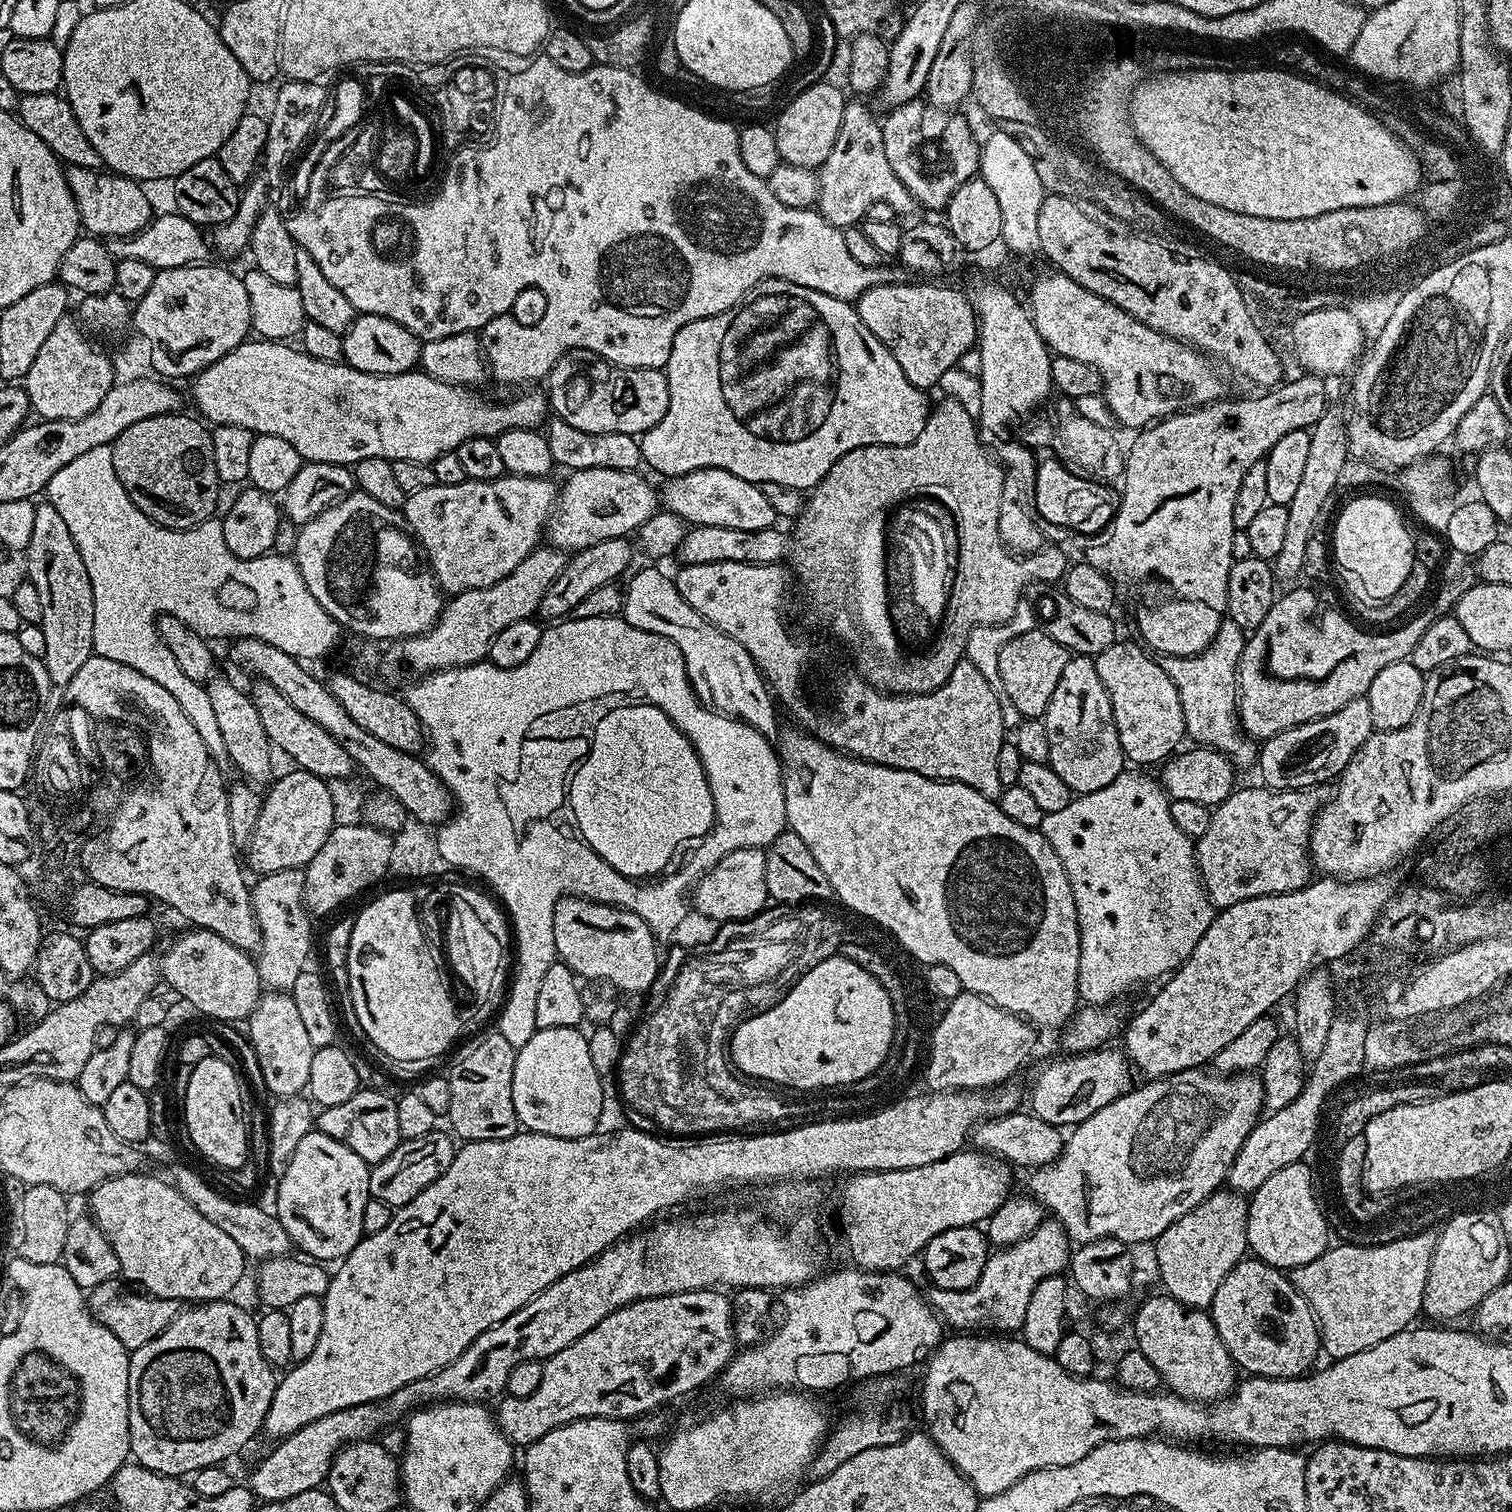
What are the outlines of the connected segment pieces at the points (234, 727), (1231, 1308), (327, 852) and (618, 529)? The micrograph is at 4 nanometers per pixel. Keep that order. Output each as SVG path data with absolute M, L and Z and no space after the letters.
M219 674L213 675L207 681L206 689L225 742L227 759L244 775L241 777L245 781L256 786L264 783L267 785L274 776L274 771L272 772L274 749L265 728L262 727L262 718L258 718L258 710L252 704L251 695L245 689L243 692L234 681L227 680Z
M1245 1258L1226 1274L1222 1286L1218 1286L1218 1294L1214 1294L1212 1299L1210 1315L1237 1369L1244 1371L1245 1368L1245 1373L1291 1380L1305 1375L1313 1367L1311 1364L1315 1362L1316 1355L1321 1355L1320 1329L1306 1298L1298 1294L1291 1279L1281 1269L1272 1268L1262 1260Z
M367 822L359 823L337 823L326 838L322 850L318 850L312 861L303 867L304 905L313 917L319 918L342 907L347 900L354 899L359 892L366 891L371 884L389 875L393 837Z
M591 468L578 470L569 475L564 488L559 489L554 505L554 511L546 525L546 540L553 548L560 549L565 554L581 552L586 546L594 546L598 542L606 542L619 536L631 537L648 518L658 511L658 492L651 488L640 477L639 471L610 470L609 468Z

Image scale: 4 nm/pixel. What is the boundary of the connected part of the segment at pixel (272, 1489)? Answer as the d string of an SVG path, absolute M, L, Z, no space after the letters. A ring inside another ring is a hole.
M375 1403L350 1406L346 1410L338 1410L334 1414L326 1414L326 1418L318 1418L302 1430L294 1430L294 1434L283 1437L280 1444L252 1472L250 1487L257 1501L285 1500L294 1498L294 1494L306 1494L306 1490L321 1487L327 1481L332 1459L339 1454L346 1444L354 1444L358 1440L371 1440L377 1434L384 1416Z

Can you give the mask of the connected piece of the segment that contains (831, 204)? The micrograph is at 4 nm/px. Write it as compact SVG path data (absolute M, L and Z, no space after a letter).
M845 103L844 121L838 130L838 138L834 138L834 150L830 150L826 162L820 165L818 175L820 189L815 207L820 217L833 224L835 228L843 230L859 225L867 217L870 206L874 206L874 202L886 201L889 206L894 206L897 214L904 214L914 208L910 190L899 181L898 175L894 174L894 169L890 167L889 159L886 158L881 121L878 118L876 120L875 114L864 104Z

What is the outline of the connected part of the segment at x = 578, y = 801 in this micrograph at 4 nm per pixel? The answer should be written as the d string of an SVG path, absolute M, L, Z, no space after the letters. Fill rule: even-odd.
M647 706L612 712L608 720L600 724L600 732L596 732L596 748L592 748L592 760L580 768L576 784L572 784L572 804L576 807L576 816L580 816L580 828L592 832L592 836L588 836L592 847L612 844L609 864L616 864L618 874L629 878L659 877L671 862L672 855L687 840L699 841L716 821L714 798L694 746L684 744L684 736L680 736L660 712L652 712Z

